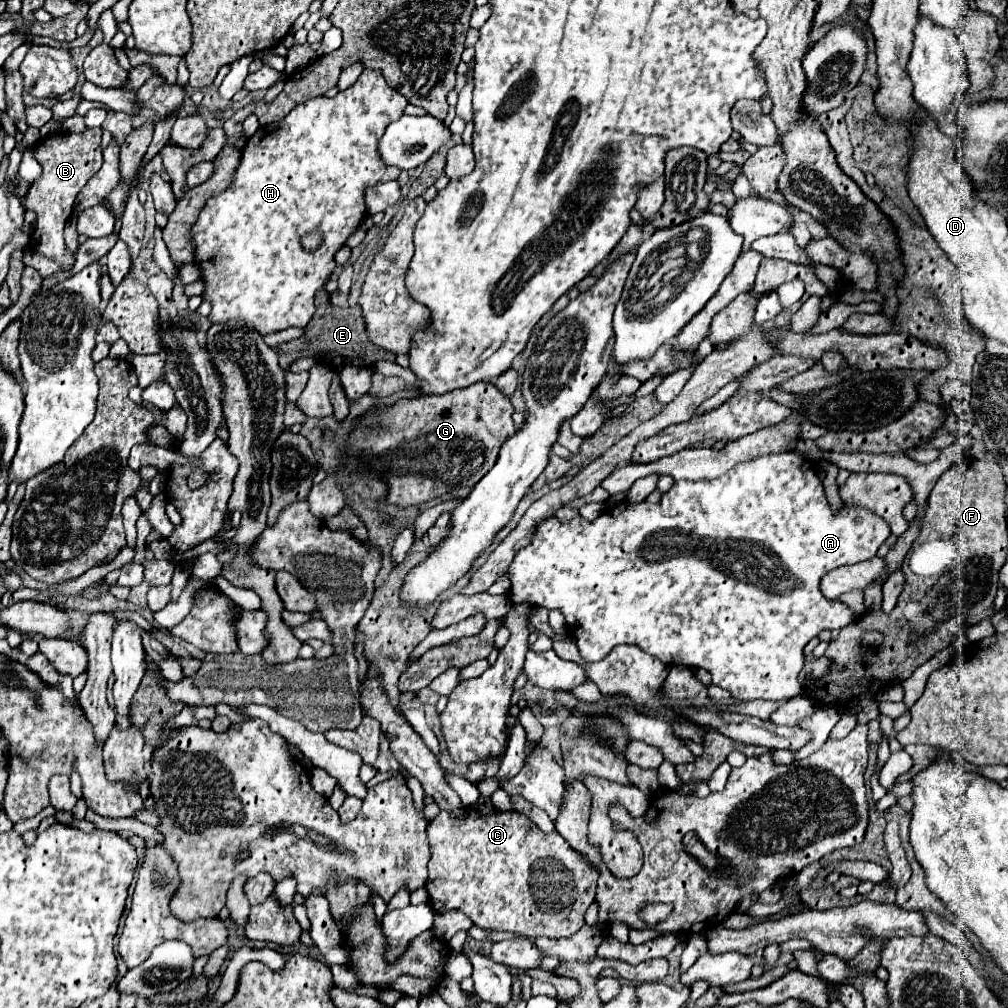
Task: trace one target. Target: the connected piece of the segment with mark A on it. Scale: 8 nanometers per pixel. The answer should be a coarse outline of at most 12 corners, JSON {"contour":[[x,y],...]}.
{"contour":[[795,451],[543,519],[511,603],[739,701],[803,691],[891,535]]}

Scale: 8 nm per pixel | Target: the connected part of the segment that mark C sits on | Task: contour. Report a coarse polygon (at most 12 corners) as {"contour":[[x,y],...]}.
{"contour":[[441,811],[425,891],[481,929],[571,937],[599,873],[517,811]]}

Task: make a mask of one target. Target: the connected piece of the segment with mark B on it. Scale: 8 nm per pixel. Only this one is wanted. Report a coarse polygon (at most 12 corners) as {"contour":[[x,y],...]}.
{"contour":[[101,129],[37,141],[33,247],[71,267],[63,227],[101,169]]}

